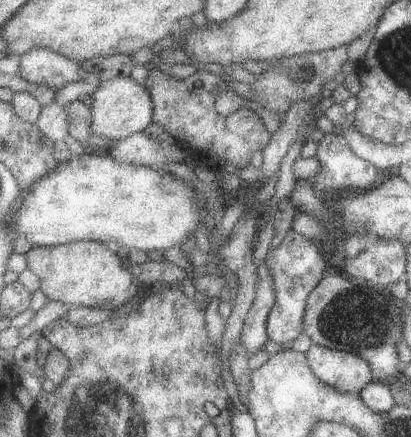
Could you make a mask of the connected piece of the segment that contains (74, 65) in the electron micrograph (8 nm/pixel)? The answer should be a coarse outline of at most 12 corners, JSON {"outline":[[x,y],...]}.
{"outline":[[50,49],[19,58],[17,76],[53,91],[83,79],[79,63]]}

